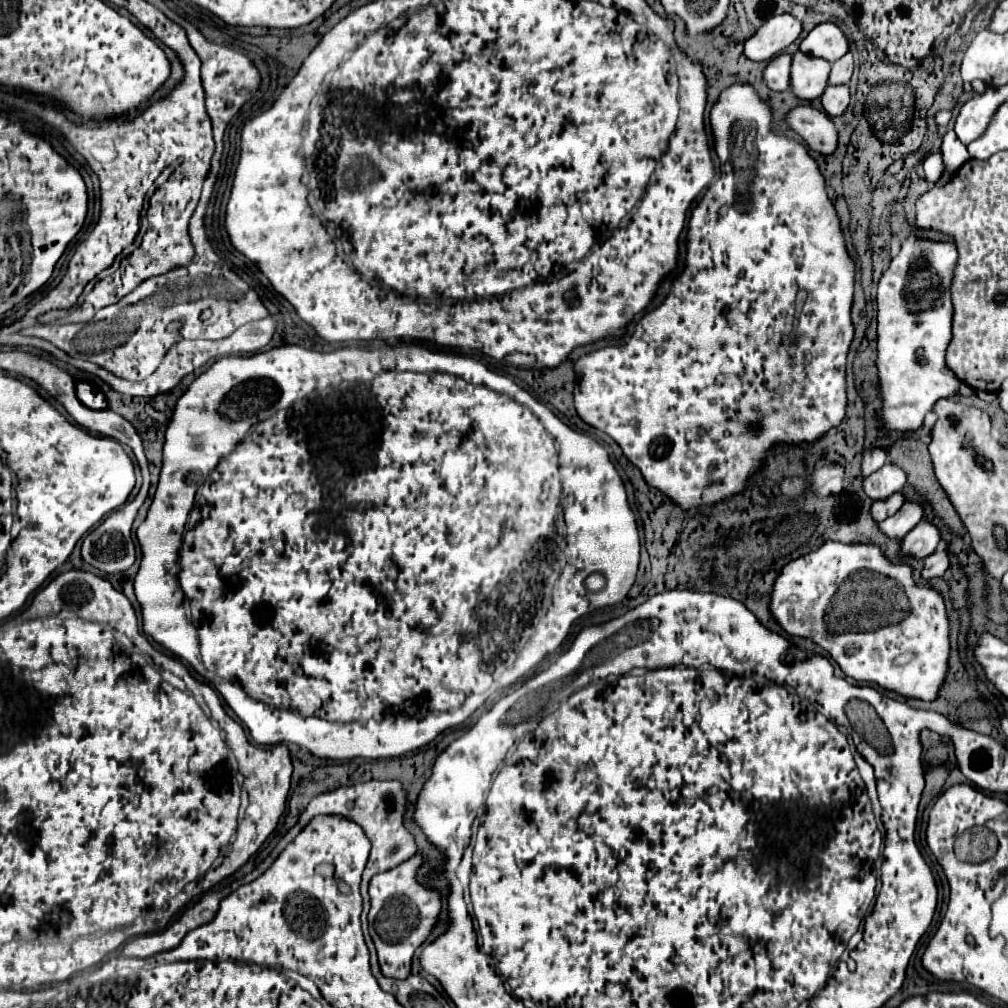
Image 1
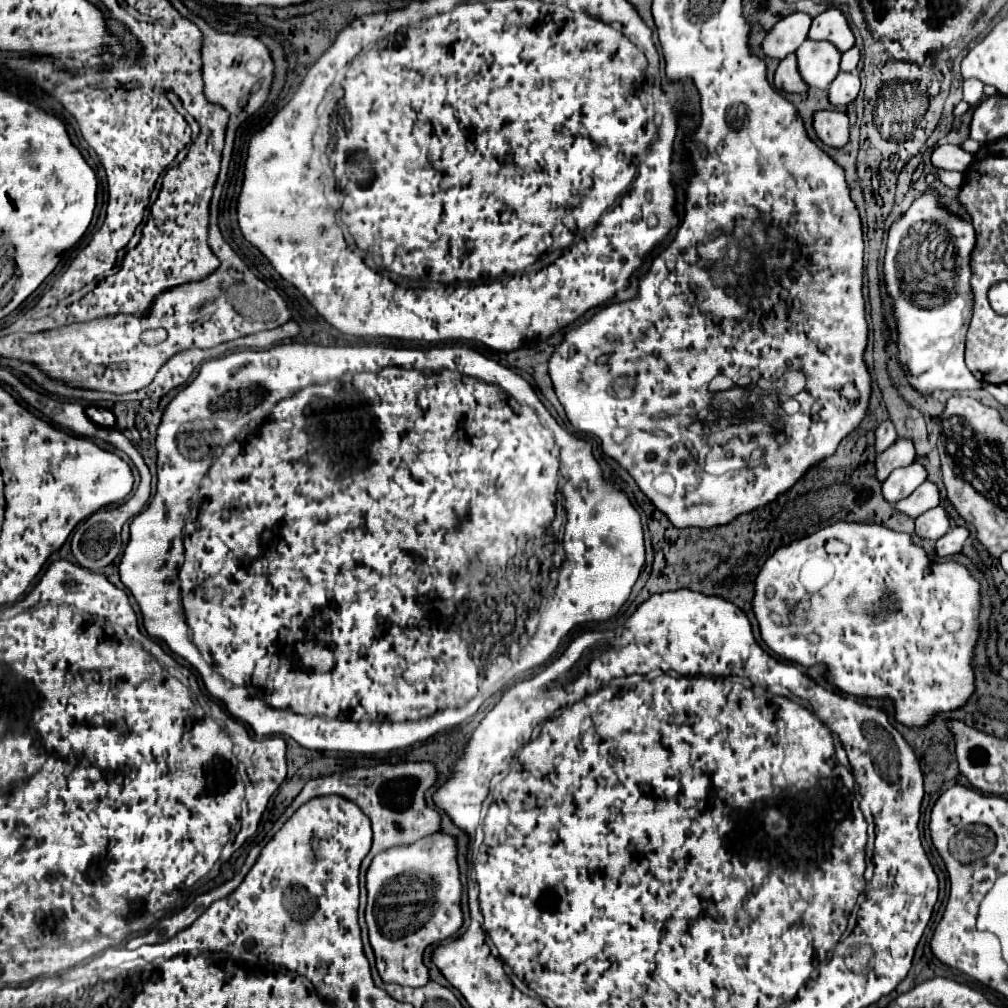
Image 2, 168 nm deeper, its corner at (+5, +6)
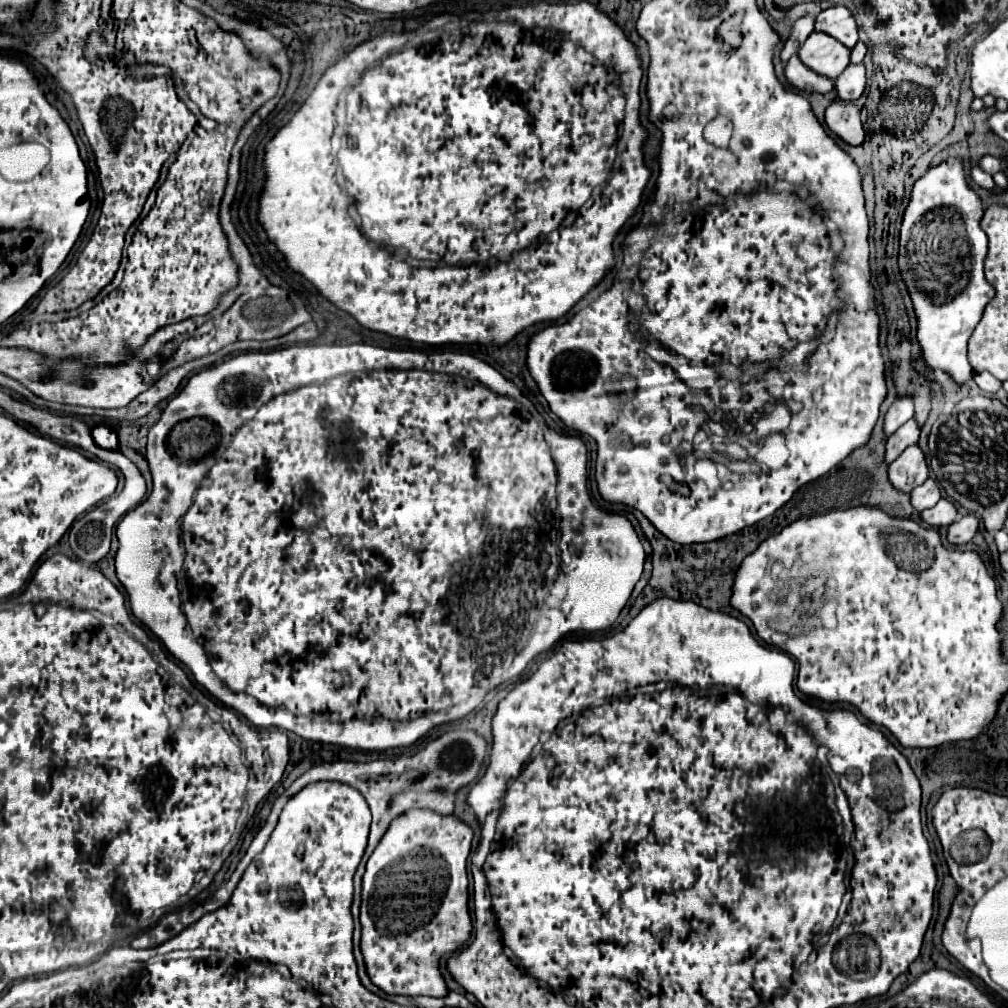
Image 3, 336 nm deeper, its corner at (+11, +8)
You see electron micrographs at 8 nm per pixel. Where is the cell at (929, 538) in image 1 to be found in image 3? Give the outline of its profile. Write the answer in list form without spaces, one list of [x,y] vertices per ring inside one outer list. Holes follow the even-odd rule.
[[[941,499],[935,507],[921,511],[921,519],[931,527],[947,527],[955,521],[955,513],[957,513],[955,505],[947,499]]]

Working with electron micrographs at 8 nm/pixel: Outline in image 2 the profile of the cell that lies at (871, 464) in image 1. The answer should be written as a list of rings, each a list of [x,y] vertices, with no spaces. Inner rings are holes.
[[[891,419],[883,421],[883,423],[879,425],[875,437],[877,437],[877,441],[875,441],[875,449],[877,449],[877,453],[881,453],[881,451],[885,451],[889,445],[893,445],[895,439],[897,439],[897,431],[895,431],[893,421],[891,421]]]

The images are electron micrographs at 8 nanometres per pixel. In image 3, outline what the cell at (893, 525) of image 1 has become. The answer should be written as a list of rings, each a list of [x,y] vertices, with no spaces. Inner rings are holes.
[[[931,477],[911,491],[911,505],[915,511],[923,511],[927,507],[933,507],[939,499],[941,499],[939,487],[937,487],[935,479],[931,479]]]

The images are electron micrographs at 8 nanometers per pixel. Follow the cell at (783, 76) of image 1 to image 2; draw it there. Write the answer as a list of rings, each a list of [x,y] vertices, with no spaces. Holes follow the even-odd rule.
[[[787,55],[775,71],[775,87],[789,93],[805,93],[809,87],[797,71],[795,55]]]

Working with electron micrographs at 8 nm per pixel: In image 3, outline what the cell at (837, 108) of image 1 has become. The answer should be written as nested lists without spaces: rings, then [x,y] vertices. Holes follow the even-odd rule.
[[[847,65],[847,69],[835,79],[835,93],[841,101],[857,101],[865,89],[865,67]]]

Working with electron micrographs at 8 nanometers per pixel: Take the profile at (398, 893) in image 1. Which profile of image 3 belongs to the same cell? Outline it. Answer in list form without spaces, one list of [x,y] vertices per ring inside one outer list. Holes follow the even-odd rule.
[[[413,809],[405,817],[397,817],[385,833],[377,849],[367,861],[363,875],[361,903],[361,951],[367,965],[367,975],[381,991],[389,995],[429,995],[443,997],[445,981],[439,973],[437,959],[443,953],[455,951],[471,933],[471,917],[467,907],[467,871],[465,863],[471,851],[473,831],[453,815],[437,815],[429,809]]]

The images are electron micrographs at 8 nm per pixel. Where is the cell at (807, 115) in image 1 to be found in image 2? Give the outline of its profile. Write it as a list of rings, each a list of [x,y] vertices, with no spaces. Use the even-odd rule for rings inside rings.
[[[827,109],[827,111],[817,111],[815,113],[815,131],[819,139],[825,145],[831,147],[843,147],[849,143],[849,117],[843,111],[837,109]]]

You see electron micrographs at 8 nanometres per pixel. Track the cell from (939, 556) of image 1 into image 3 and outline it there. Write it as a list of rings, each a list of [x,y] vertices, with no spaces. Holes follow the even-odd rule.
[[[973,515],[961,517],[947,527],[947,541],[951,545],[967,545],[977,533],[977,527],[979,527],[979,521]]]

